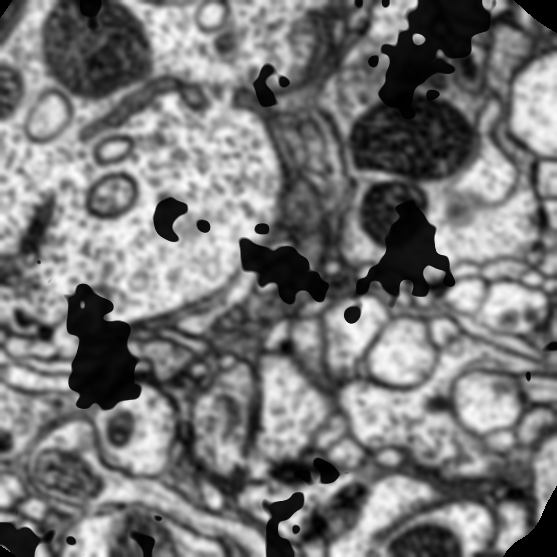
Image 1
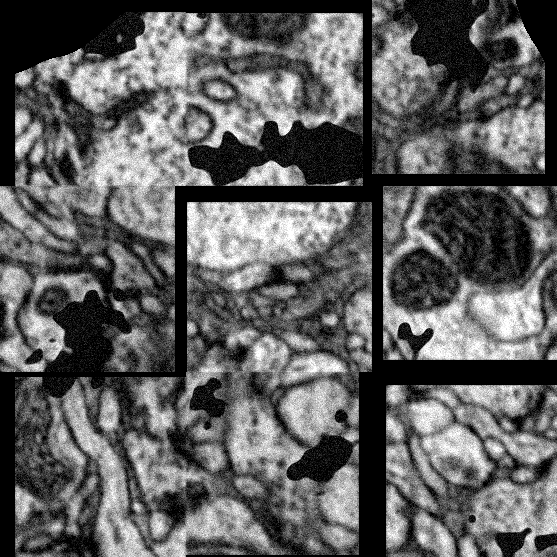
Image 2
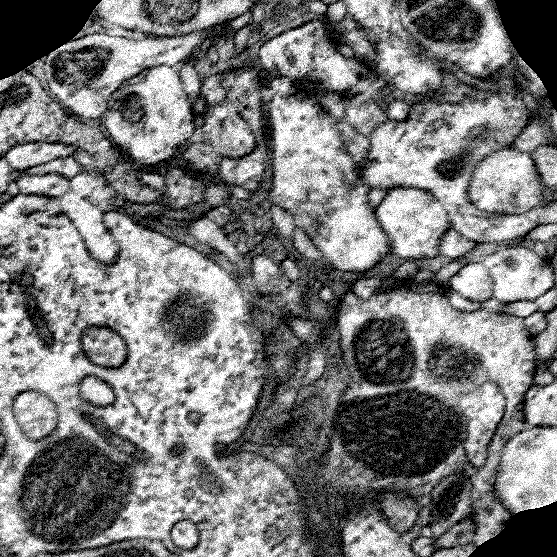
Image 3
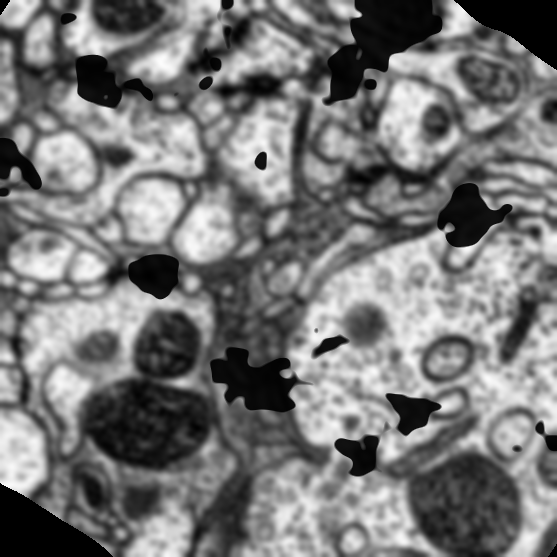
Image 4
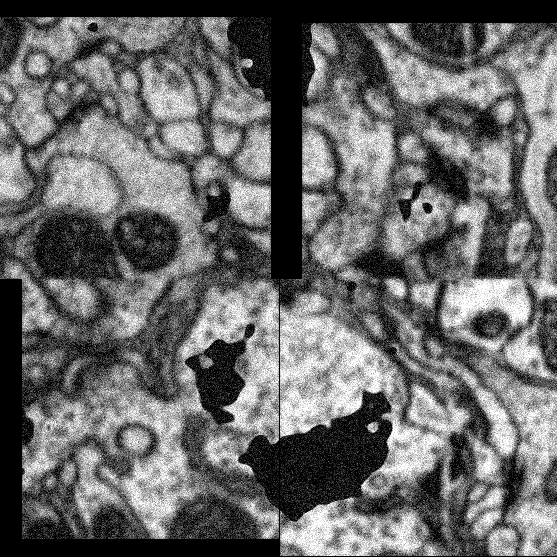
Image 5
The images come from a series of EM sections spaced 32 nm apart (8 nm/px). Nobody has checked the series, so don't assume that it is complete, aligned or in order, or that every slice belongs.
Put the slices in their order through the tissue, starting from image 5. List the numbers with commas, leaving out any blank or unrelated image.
5, 2, 1, 4, 3

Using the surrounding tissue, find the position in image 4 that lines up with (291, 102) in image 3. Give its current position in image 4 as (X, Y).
(278, 102)

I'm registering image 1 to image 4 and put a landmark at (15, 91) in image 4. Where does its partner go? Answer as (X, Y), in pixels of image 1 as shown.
(538, 472)

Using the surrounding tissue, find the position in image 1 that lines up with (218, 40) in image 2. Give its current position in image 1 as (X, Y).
(86, 110)

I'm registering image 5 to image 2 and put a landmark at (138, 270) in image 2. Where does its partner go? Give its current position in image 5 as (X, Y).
(400, 325)

